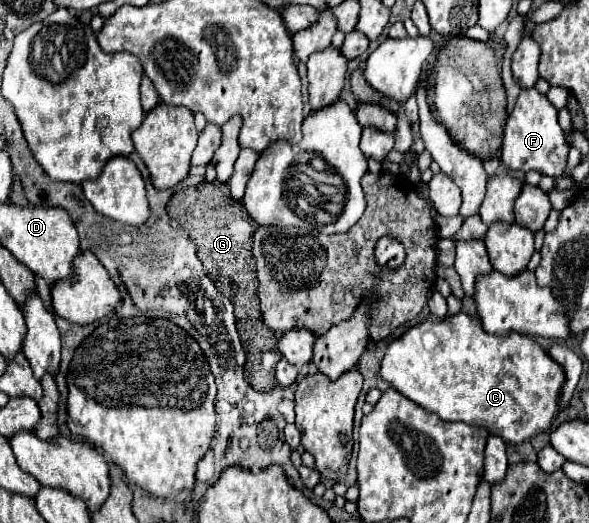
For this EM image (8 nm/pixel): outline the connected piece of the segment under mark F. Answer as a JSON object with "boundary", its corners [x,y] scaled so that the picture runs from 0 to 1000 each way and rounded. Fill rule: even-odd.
{"boundary":[[[907,166],[886,170],[869,220],[856,243],[856,277],[852,277],[852,308],[873,327],[917,327],[930,338],[954,338],[964,315],[964,285],[958,250],[947,239],[944,205],[917,182]]]}

